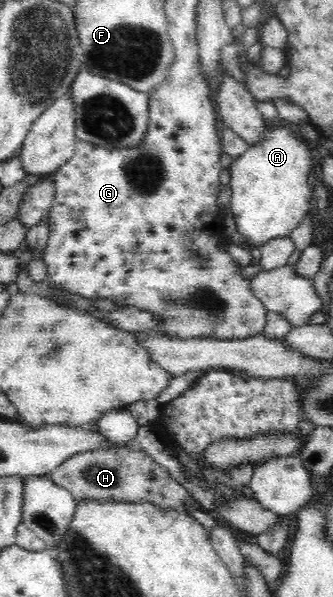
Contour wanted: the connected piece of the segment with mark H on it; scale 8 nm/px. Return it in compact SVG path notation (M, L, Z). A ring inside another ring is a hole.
M126 445L118 448L107 447L105 449L97 449L95 451L84 451L73 455L72 458L66 459L54 469L51 473L51 480L55 484L69 490L75 501L79 503L84 499L93 499L97 502L106 502L107 500L117 500L117 502L139 503L151 502L157 504L161 508L183 508L184 501L187 497L187 489L181 486L175 478L167 472L167 469L155 462L144 450L130 451Z

